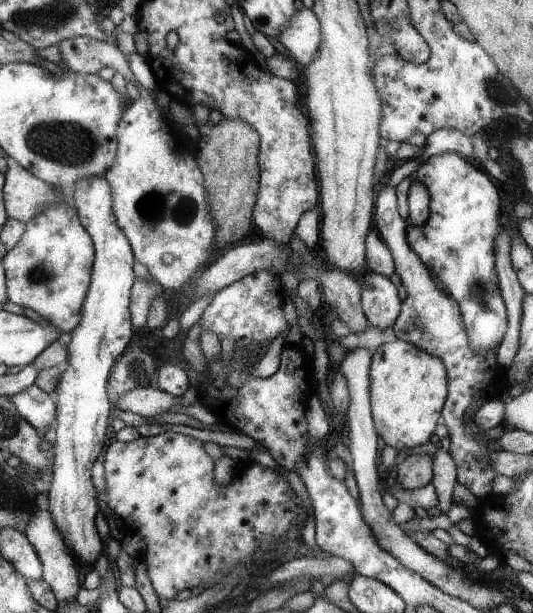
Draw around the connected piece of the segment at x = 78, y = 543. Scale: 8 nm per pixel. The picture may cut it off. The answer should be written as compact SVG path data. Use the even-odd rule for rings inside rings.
M105 174L93 176L93 178L81 178L75 184L73 194L74 206L79 213L80 222L87 229L89 236L92 237L95 245L95 266L92 267L92 278L89 283L88 295L85 296L84 307L81 308L81 324L73 330L67 346L67 362L59 378L57 390L54 390L53 397L56 401L56 422L53 433L53 443L55 446L55 462L51 465L52 479L50 489L45 493L48 500L49 514L53 522L57 525L57 530L61 532L63 540L76 552L77 558L82 564L89 564L95 568L95 564L102 556L103 538L99 538L95 530L95 518L97 518L97 490L93 484L91 468L95 466L95 460L99 458L99 452L103 450L107 442L107 428L109 428L109 416L111 416L111 402L107 398L107 380L112 374L111 368L117 360L117 356L125 350L129 340L133 338L133 328L131 328L131 306L132 290L131 284L136 282L133 272L132 244L125 236L124 230L119 224L115 214L113 214L113 194L111 186Z

